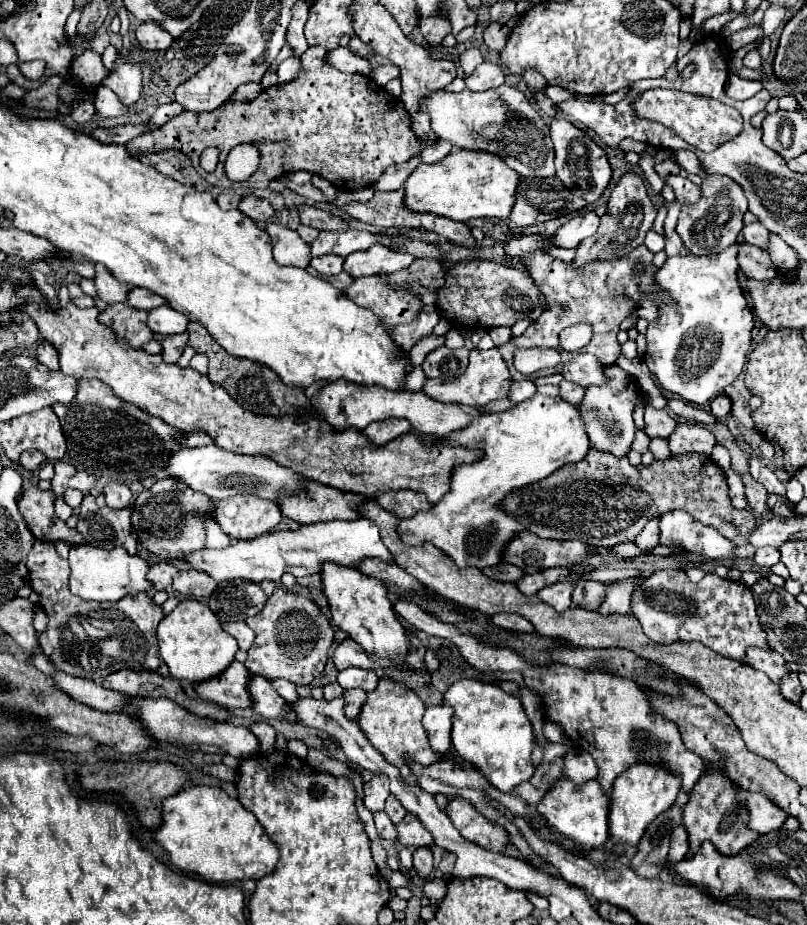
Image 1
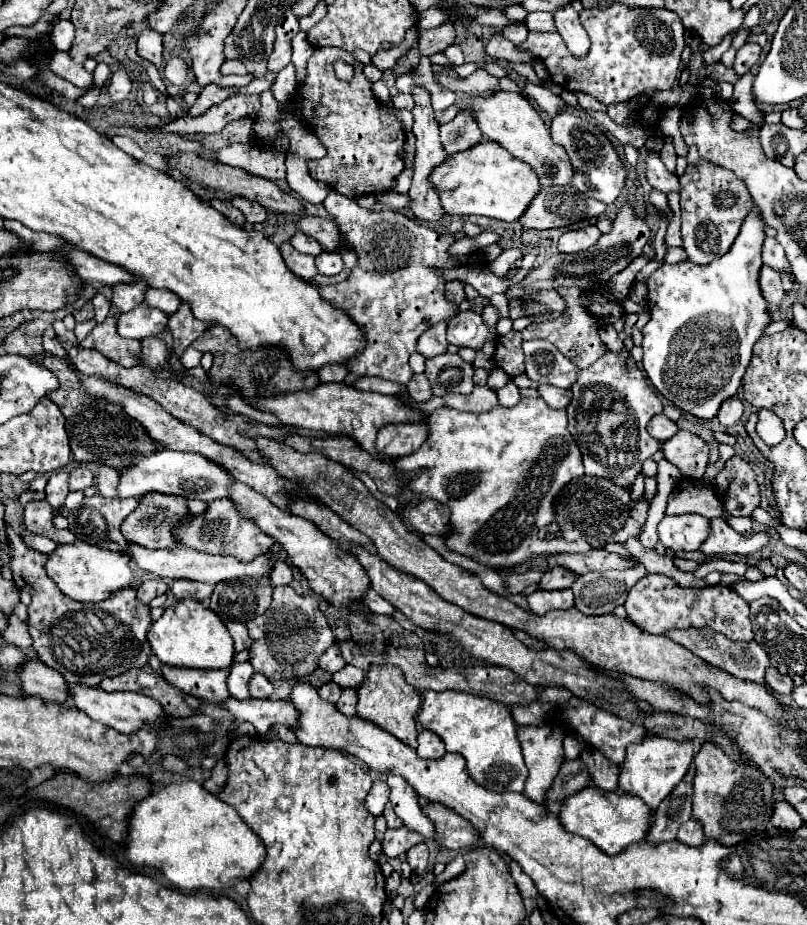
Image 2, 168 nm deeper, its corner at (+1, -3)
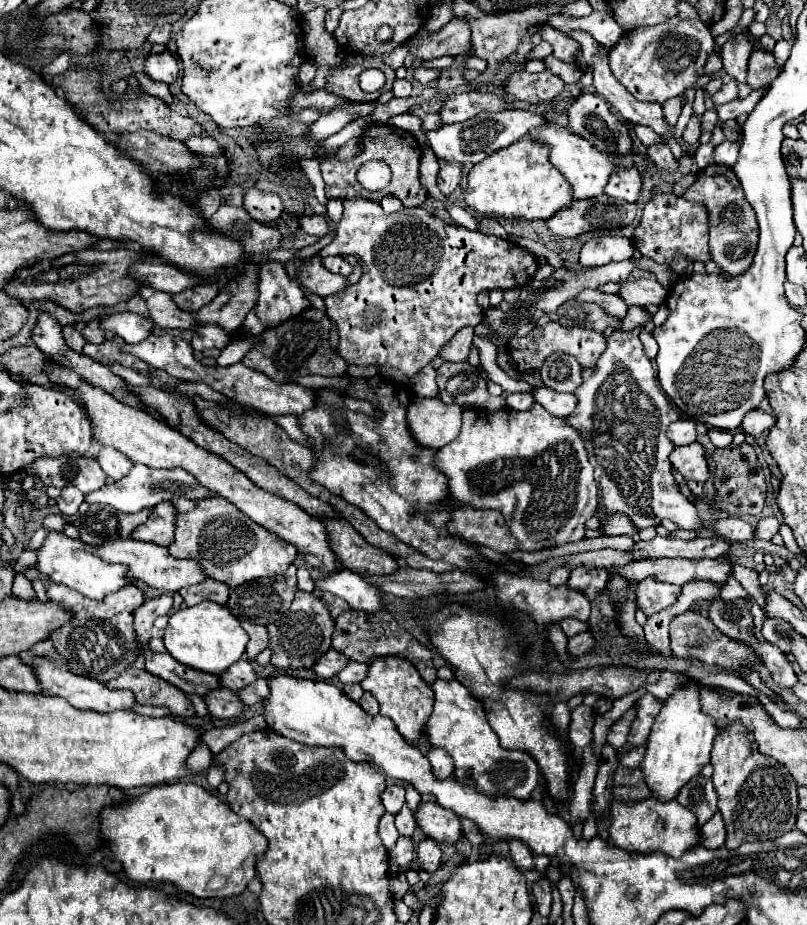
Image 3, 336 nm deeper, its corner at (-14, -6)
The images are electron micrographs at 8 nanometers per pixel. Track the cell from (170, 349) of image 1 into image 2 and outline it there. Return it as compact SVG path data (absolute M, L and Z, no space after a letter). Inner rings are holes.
M183 302L183 304L179 306L179 310L169 316L169 330L171 330L171 334L173 334L173 352L175 352L177 356L183 354L183 350L185 350L195 338L199 338L199 336L205 332L207 326L209 326L209 324L197 320L197 318L191 314L189 304Z

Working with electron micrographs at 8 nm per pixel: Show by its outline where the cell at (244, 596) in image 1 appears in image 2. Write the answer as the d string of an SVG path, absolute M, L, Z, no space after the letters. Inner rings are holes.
M269 576L261 580L227 580L219 582L211 594L209 608L223 622L249 622L261 616L271 604L273 588Z

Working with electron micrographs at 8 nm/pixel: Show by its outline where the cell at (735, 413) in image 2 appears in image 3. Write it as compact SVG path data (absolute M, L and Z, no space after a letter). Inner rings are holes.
M754 409L754 411L750 411L750 413L744 417L744 421L742 421L742 431L744 431L746 435L756 437L756 435L768 431L774 423L776 423L776 419L774 419L772 415L764 413L762 409Z

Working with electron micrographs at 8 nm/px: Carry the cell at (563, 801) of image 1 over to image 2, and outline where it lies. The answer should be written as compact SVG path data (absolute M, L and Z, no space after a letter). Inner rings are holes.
M585 786L583 790L571 794L561 802L561 810L557 814L559 824L571 832L591 840L599 850L605 854L619 854L625 846L639 842L645 838L653 812L645 806L645 802L631 794L617 794L617 792L603 792L597 786Z

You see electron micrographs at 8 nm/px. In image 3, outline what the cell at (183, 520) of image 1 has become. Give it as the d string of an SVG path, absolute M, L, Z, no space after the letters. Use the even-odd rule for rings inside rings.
M170 501L158 503L152 509L148 521L132 533L132 539L150 541L150 543L168 547L174 541L174 517L176 517L176 509Z

